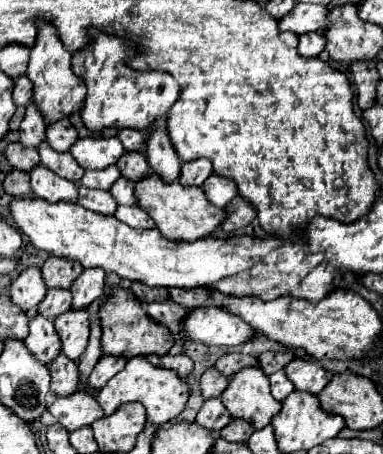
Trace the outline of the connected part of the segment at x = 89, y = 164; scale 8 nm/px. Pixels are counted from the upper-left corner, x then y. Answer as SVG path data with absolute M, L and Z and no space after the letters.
M83 138L71 148L73 158L85 170L103 170L115 164L125 148L117 138Z

